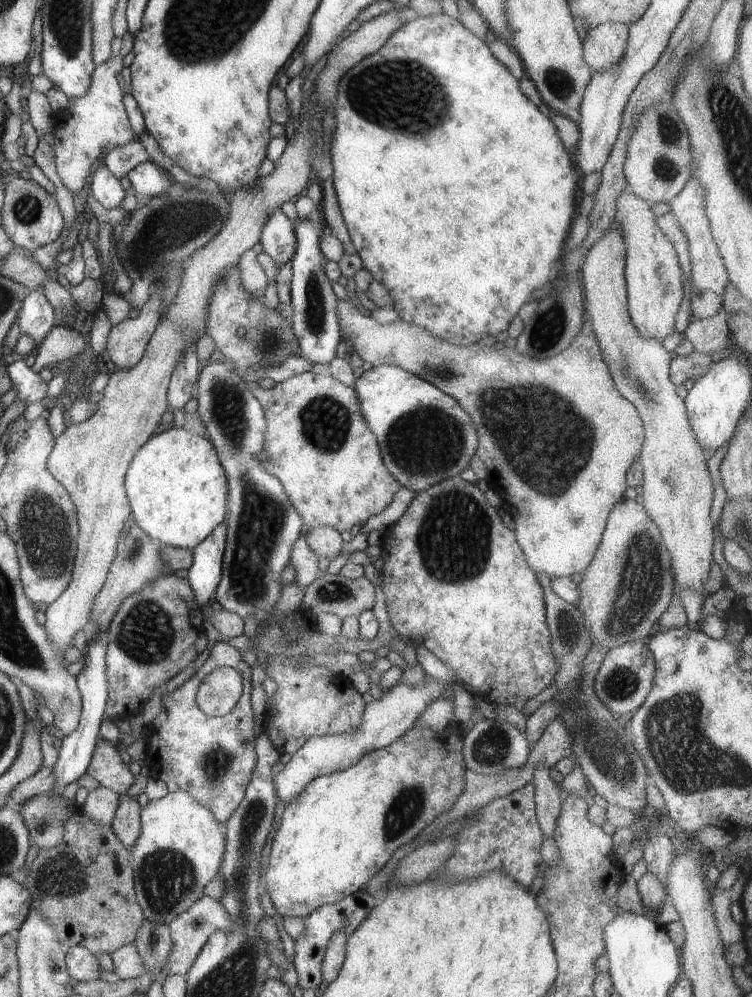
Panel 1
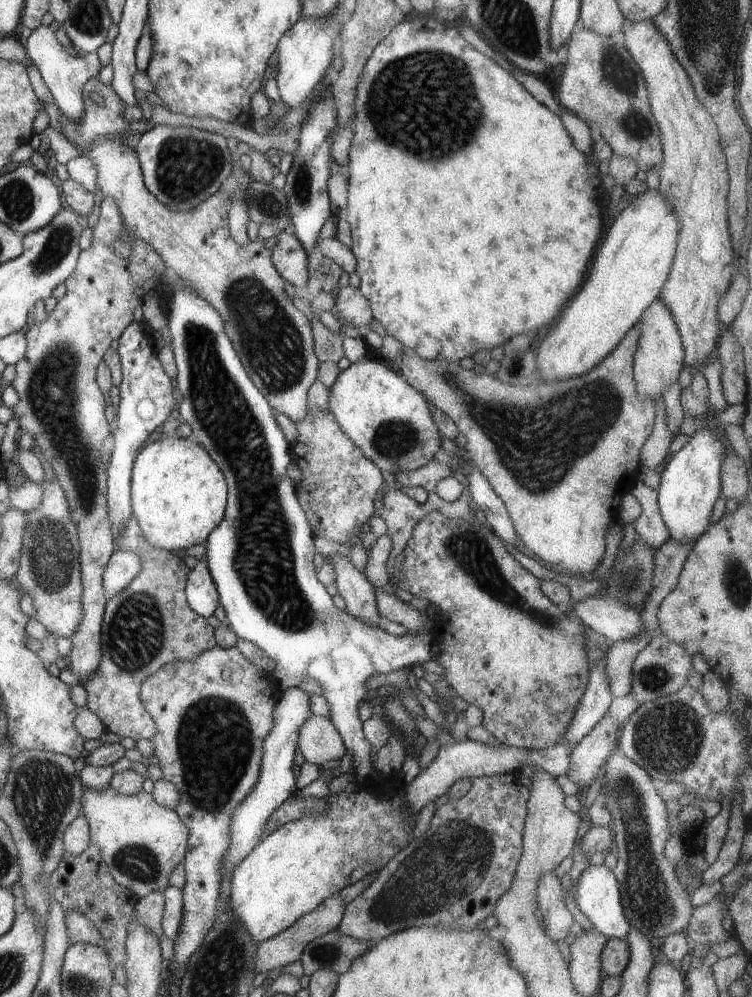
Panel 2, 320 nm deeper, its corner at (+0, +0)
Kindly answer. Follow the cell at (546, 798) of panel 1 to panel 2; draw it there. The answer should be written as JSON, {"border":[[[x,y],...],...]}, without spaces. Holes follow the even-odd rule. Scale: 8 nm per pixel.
{"border":[[[553,871],[539,877],[536,888],[536,906],[542,914],[545,934],[552,940],[561,940],[568,934],[568,928],[576,913],[570,913],[563,898],[566,889],[560,885]]]}

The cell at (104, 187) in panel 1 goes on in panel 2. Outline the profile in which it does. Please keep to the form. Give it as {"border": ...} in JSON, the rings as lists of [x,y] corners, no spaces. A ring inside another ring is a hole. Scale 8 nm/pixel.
{"border":[[[39,25],[27,36],[24,45],[26,57],[37,67],[45,86],[51,93],[52,100],[61,113],[68,116],[70,121],[77,121],[83,112],[83,101],[80,90],[83,83],[96,76],[101,68],[96,51],[73,58],[55,39],[56,25]]]}

